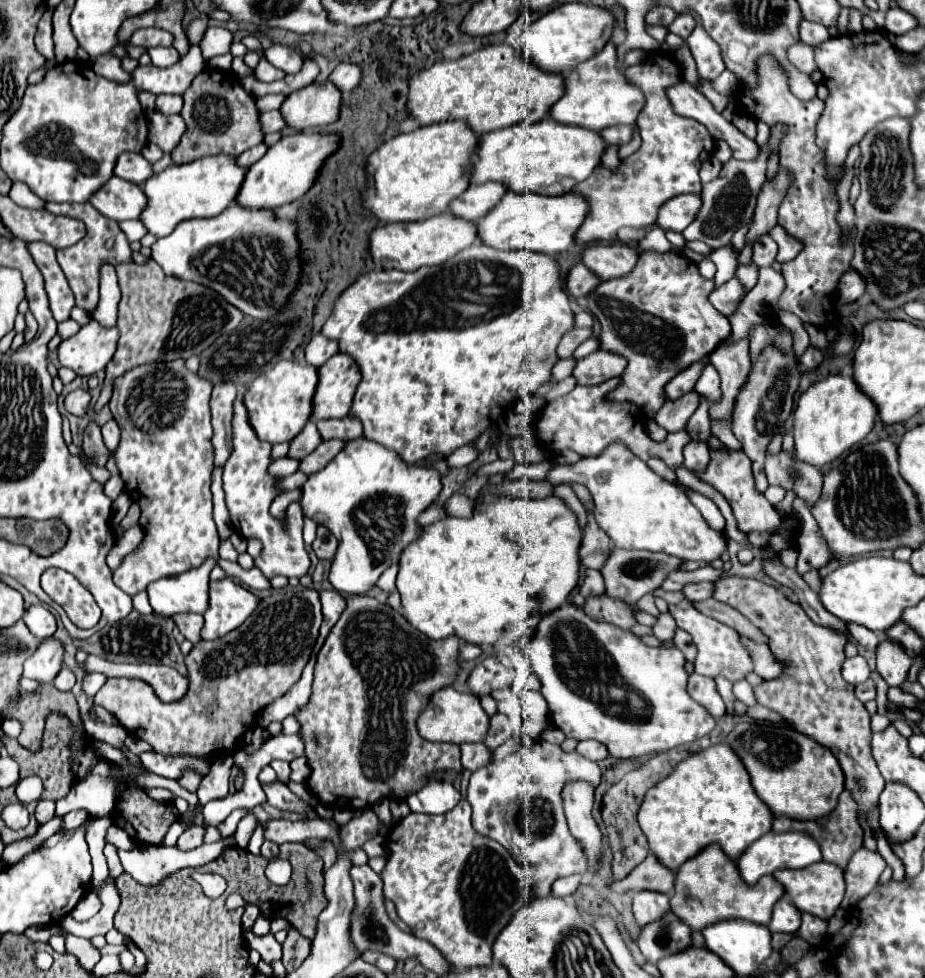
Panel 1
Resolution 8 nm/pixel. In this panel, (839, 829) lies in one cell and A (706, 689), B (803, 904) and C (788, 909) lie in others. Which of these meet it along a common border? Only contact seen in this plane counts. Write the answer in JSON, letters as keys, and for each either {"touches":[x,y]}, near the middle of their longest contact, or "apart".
{"A":"apart","B":{"touches":[832,863]},"C":"apart"}

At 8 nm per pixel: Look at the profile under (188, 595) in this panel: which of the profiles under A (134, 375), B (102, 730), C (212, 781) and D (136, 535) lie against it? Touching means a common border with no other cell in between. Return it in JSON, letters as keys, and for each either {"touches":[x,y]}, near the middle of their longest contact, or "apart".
{"A":{"touches":[180,573]},"B":"apart","C":"apart","D":"apart"}

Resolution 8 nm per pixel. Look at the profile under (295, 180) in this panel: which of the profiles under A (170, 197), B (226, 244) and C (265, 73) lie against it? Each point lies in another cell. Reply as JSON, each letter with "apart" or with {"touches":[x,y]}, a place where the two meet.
{"A":{"touches":[241,185]},"B":{"touches":[253,208]},"C":"apart"}

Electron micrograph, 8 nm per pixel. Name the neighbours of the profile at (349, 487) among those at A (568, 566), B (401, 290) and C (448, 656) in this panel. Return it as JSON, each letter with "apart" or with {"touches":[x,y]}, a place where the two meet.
{"A":{"touches":[409,545]},"B":{"touches":[393,450]},"C":{"touches":[356,594]}}

